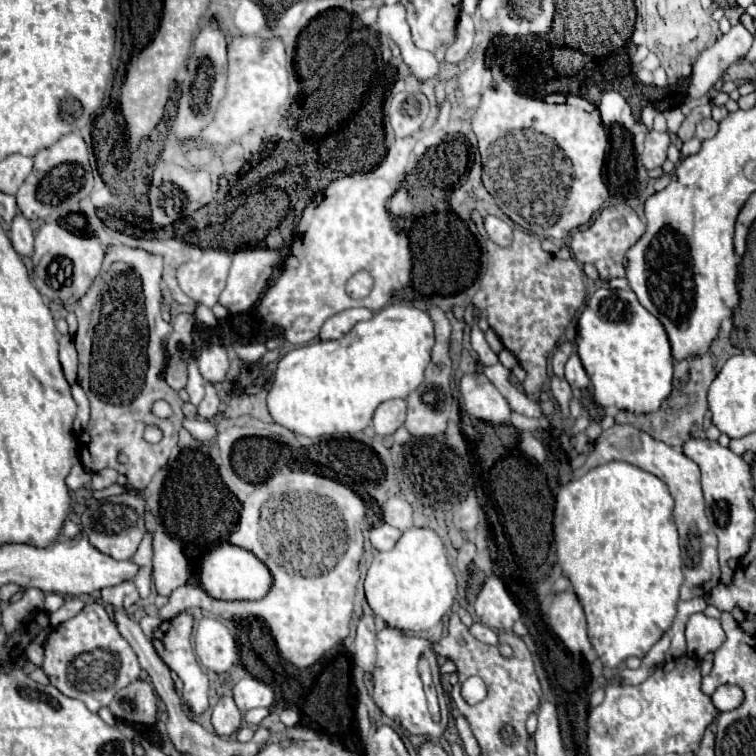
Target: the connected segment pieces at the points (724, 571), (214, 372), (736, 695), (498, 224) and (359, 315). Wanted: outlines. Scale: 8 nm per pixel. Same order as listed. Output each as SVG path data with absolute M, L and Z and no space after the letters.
M691 438L685 442L683 452L701 468L701 486L705 494L707 514L711 514L711 526L715 536L719 538L719 564L721 564L721 582L733 582L733 570L727 566L731 558L739 560L747 554L751 536L755 534L755 510L749 502L751 496L751 468L749 464L733 454L729 448L719 446L719 442Z
M217 344L203 346L199 352L199 358L197 358L197 364L199 364L199 370L207 382L213 382L213 384L223 382L227 370L229 370L227 350Z
M723 684L719 686L713 696L711 696L713 704L717 710L721 712L727 712L727 710L735 710L737 706L741 706L743 702L743 690L739 686L729 686L729 684Z
M497 216L485 218L485 230L487 230L487 236L499 246L509 246L509 242L513 238L513 228Z
M351 308L341 314L335 314L323 324L321 340L337 340L337 338L345 336L357 322L369 320L371 316L373 316L373 312L367 308Z

